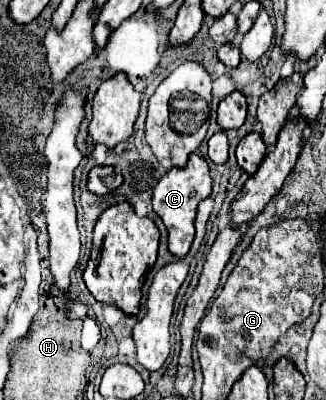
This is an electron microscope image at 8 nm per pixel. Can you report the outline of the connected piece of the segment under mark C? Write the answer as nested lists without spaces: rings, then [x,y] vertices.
[[[191,155],[187,161],[187,167],[183,169],[171,169],[167,175],[163,175],[157,183],[157,187],[153,189],[153,211],[161,217],[161,221],[165,223],[167,231],[169,231],[169,251],[175,257],[185,257],[185,253],[189,251],[191,243],[193,243],[193,235],[195,235],[195,213],[197,213],[197,205],[209,197],[211,193],[211,177],[209,177],[209,167],[207,161],[199,155]]]

